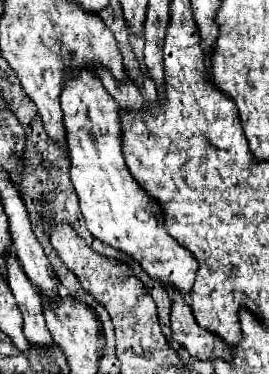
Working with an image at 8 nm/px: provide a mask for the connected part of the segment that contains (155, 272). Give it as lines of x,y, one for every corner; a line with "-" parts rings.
79,67
77,75
69,71
69,79
61,91
61,109
67,131
71,183
79,195
87,229
99,241
139,261
151,279
181,293
189,293
197,273
197,259
163,229
163,207
131,177
121,151
119,107
115,107
115,99
105,91
95,71
89,67

